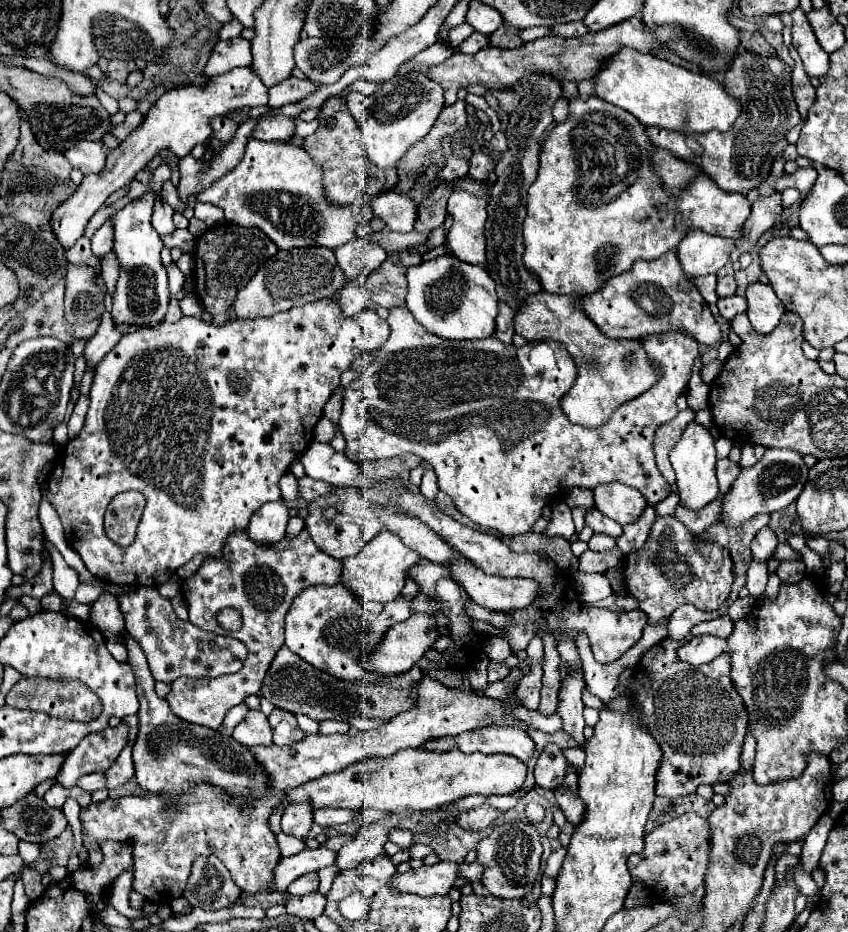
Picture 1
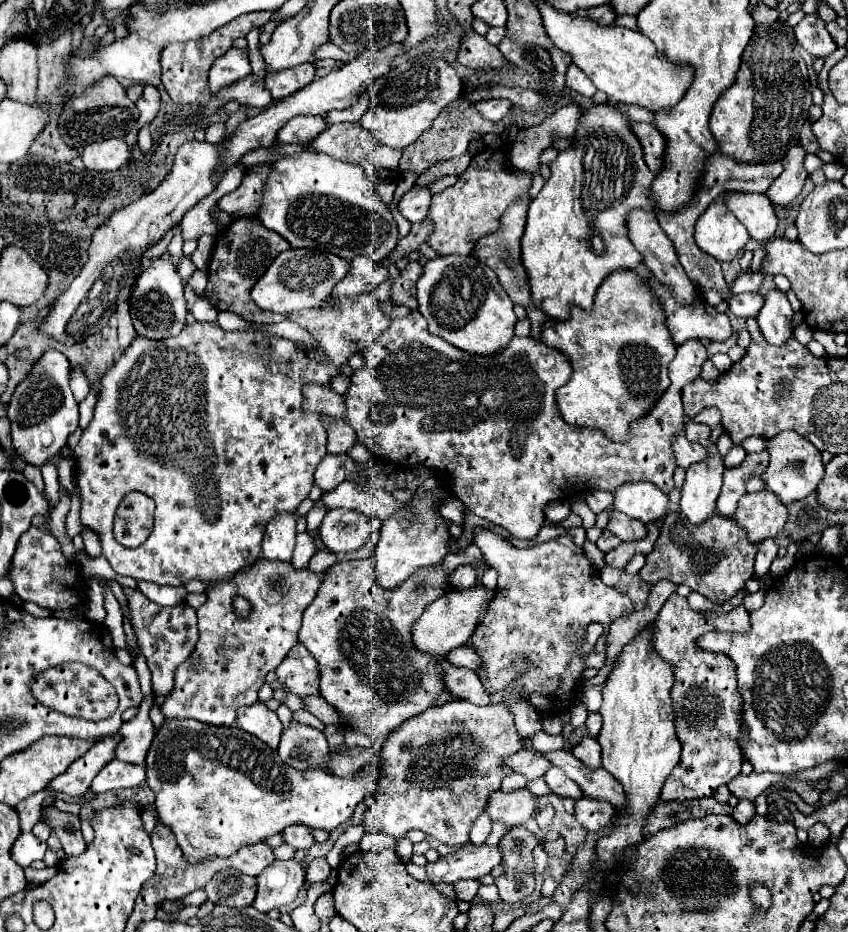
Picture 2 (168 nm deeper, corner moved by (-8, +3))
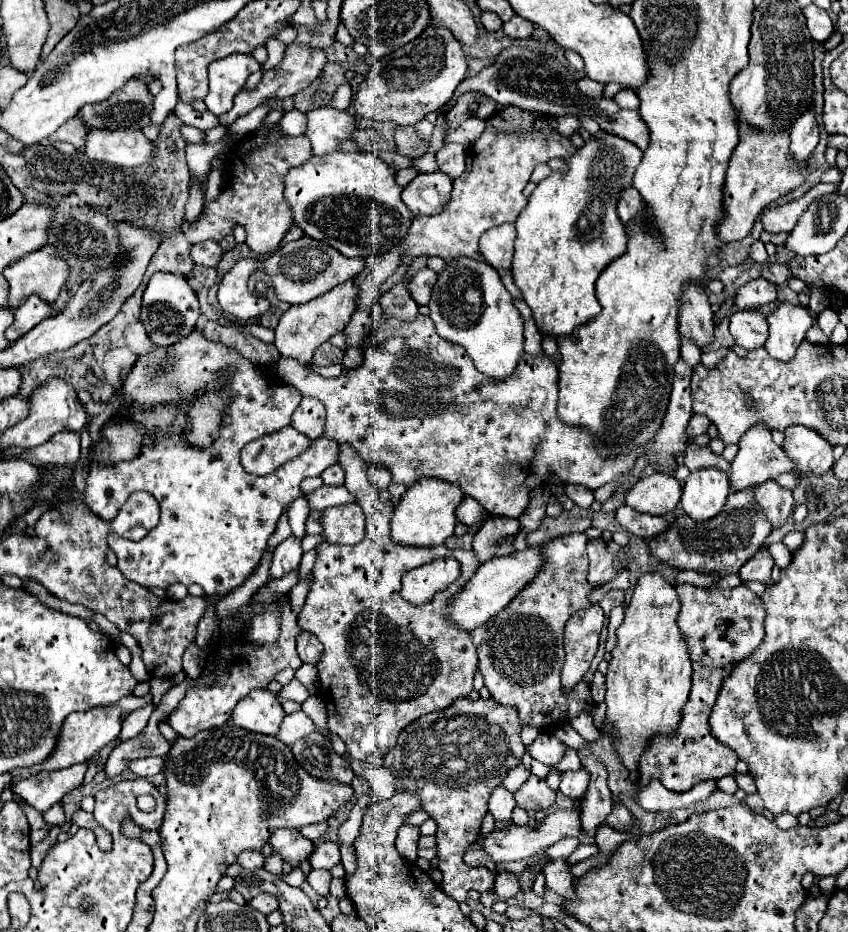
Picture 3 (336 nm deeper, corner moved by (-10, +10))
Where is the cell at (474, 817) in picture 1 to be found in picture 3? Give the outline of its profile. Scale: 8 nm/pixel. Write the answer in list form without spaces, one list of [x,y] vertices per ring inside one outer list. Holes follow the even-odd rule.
[[[531,774],[521,790],[515,794],[515,800],[525,810],[547,810],[555,804],[555,790],[551,790],[543,778]]]

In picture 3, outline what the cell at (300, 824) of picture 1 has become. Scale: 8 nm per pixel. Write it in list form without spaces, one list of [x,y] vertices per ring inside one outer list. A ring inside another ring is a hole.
[[[293,828],[277,830],[269,842],[273,846],[273,852],[291,868],[297,868],[313,852],[313,842]]]

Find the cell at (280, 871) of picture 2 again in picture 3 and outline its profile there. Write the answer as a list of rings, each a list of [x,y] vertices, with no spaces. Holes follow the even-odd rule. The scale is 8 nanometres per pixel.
[[[259,894],[259,896],[255,896],[255,898],[249,900],[249,906],[267,916],[267,914],[271,914],[271,912],[277,910],[277,898],[269,896],[269,894]]]

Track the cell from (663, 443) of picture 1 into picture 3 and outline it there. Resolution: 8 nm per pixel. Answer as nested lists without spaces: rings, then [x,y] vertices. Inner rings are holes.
[[[691,444],[685,452],[685,466],[689,470],[717,468],[717,470],[723,470],[725,474],[729,474],[729,468],[731,468],[731,464],[723,456],[713,454],[707,446],[695,446],[695,444]]]

